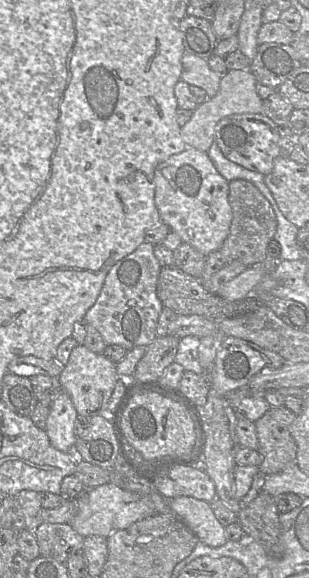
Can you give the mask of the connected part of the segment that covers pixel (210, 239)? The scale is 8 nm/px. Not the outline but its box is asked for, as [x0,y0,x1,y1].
[154,147,233,255]

